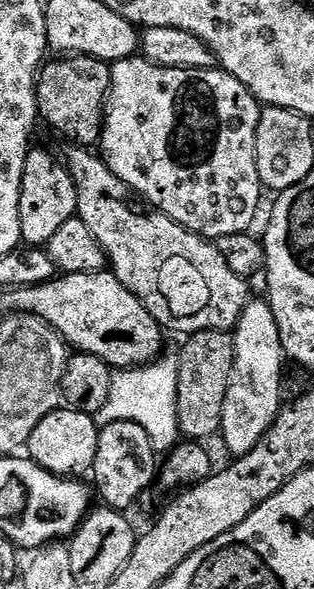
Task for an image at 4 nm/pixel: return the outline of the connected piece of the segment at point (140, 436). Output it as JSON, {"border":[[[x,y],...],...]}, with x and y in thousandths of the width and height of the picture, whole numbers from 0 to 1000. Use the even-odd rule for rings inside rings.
{"border":[[[366,715],[318,727],[290,813],[309,818],[309,834],[322,839],[318,852],[331,859],[389,871],[408,869],[408,861],[494,820],[503,806],[506,767],[481,756],[481,742],[468,742],[468,733],[430,722],[430,715]]]}

